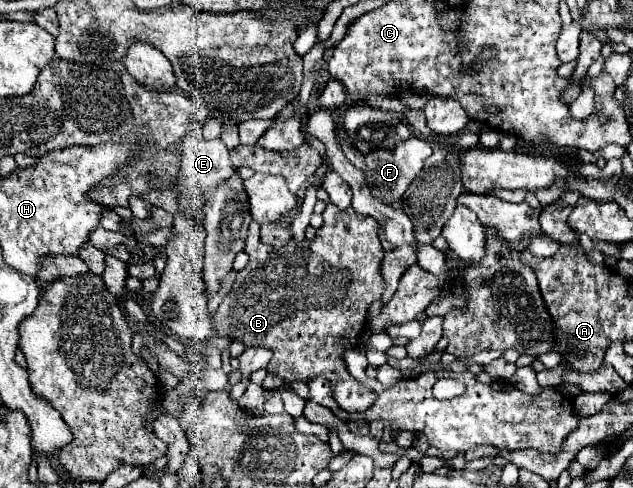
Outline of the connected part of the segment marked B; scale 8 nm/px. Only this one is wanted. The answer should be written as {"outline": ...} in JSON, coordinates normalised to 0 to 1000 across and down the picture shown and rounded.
{"outline":[[[518,414],[509,447],[512,459],[506,471],[499,471],[496,492],[480,488],[468,496],[461,488],[442,508],[414,500],[408,488],[411,459],[398,455],[385,504],[395,537],[373,561],[363,598],[335,643],[335,664],[341,684],[360,689],[367,701],[379,701],[389,713],[420,709],[430,717],[433,730],[423,746],[423,766],[445,775],[452,791],[461,791],[468,779],[487,787],[499,770],[512,770],[528,787],[528,816],[534,832],[548,844],[569,844],[591,824],[591,801],[556,779],[547,758],[543,725],[569,705],[569,684],[575,684],[581,656],[581,627],[588,615],[603,607],[607,586],[600,578],[600,529],[607,525],[607,512],[597,488],[597,455],[588,443],[562,439],[556,422],[537,430]]]}

